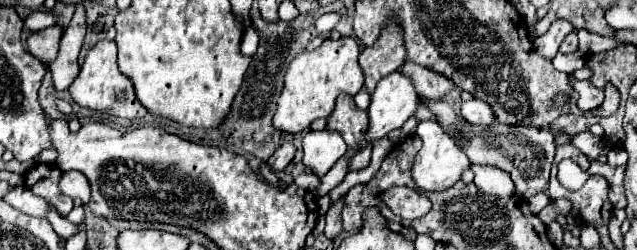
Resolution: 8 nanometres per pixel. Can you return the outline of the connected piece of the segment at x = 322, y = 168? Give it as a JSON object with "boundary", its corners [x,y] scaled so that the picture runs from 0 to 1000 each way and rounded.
{"boundary":[[[487,524],[477,548],[477,660],[499,708],[512,700],[521,660],[543,620],[546,580],[527,524]]]}

